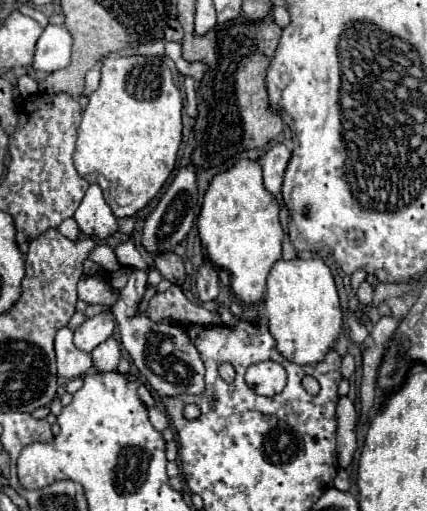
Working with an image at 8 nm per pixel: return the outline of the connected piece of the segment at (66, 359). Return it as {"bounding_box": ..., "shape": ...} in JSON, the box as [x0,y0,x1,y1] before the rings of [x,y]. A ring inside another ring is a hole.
{"bounding_box":[55,328,93,378],"shape":[[[61,328],[55,336],[55,342],[57,342],[57,374],[59,376],[77,378],[77,376],[83,376],[93,366],[91,356],[75,348],[73,332],[69,328]]]}

